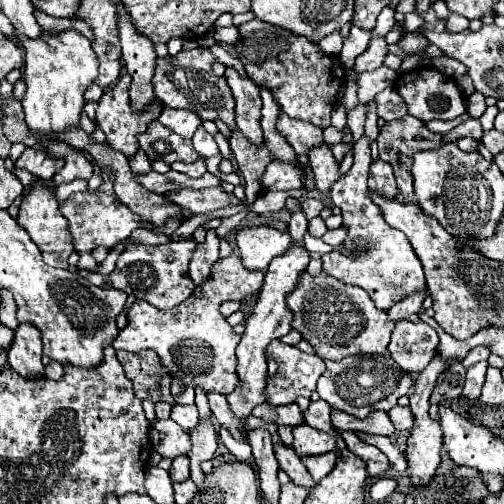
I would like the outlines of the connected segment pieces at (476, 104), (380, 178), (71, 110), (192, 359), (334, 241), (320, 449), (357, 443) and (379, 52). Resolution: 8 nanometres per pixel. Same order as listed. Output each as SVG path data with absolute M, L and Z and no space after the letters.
M475 91L469 97L469 101L467 100L467 105L469 109L469 114L474 119L478 119L487 108L485 97L478 91Z
M372 160L370 164L370 176L368 176L368 188L378 190L378 194L390 194L396 196L396 180L392 174L392 166L384 160Z
M14 30L14 34L20 38L20 44L26 50L24 52L26 92L22 98L26 124L30 126L30 130L38 132L38 142L48 154L54 154L56 158L62 158L66 162L64 168L52 178L54 184L58 186L64 182L72 182L76 178L92 178L94 166L76 148L48 138L50 132L58 132L76 126L80 122L80 112L86 102L84 90L98 76L98 60L92 50L92 42L78 30L62 30L62 32L42 30L42 34L36 40L20 34L18 30Z
M230 254L224 260L218 260L212 266L212 276L198 286L192 296L176 306L174 310L154 310L148 302L134 302L134 306L126 314L126 328L120 330L118 338L112 342L116 350L140 352L140 350L154 350L158 352L162 364L168 372L178 378L186 386L202 386L204 392L220 392L230 394L238 384L236 366L236 346L240 336L232 332L232 326L220 314L220 304L228 300L244 300L252 292L258 292L264 282L264 272L252 272L242 266L238 254Z
M340 226L340 228L336 228L336 230L328 230L328 232L322 236L322 240L324 240L326 244L332 244L332 246L342 244L344 238L346 238L346 228L344 228L344 226Z
M300 424L300 426L294 426L294 446L292 448L298 456L318 456L318 454L332 452L336 448L336 438L326 432L314 430L312 426Z
M338 432L338 434L344 438L344 442L346 442L346 446L348 446L350 452L354 452L354 454L360 456L360 458L364 458L370 476L380 476L380 474L390 472L390 462L388 462L388 458L386 458L376 446L366 444L366 442L360 440L354 432Z
M374 36L374 38L370 40L368 50L356 58L354 70L356 70L356 72L376 70L376 68L380 68L380 66L382 66L382 62L384 62L386 54L388 54L386 38L384 38L384 36Z

